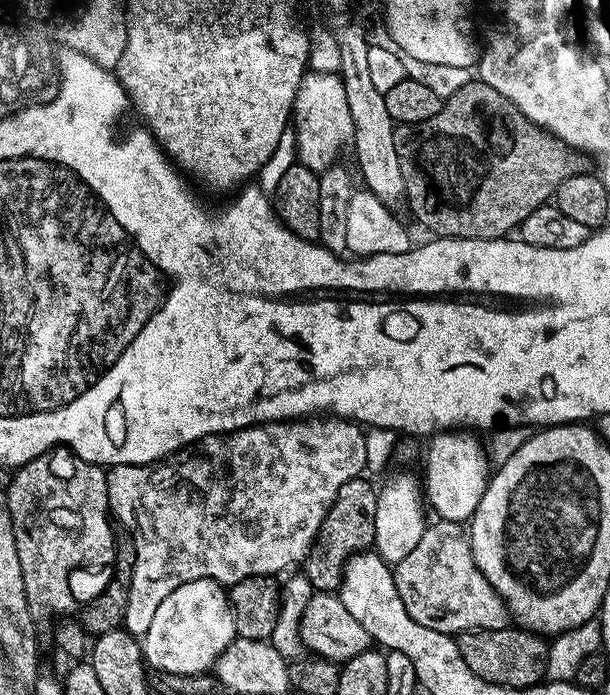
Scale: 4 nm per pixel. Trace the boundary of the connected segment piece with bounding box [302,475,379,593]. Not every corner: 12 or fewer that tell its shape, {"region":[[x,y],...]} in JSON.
{"region":[[355,476],[337,494],[302,572],[335,593],[344,563],[373,547],[377,485]]}

